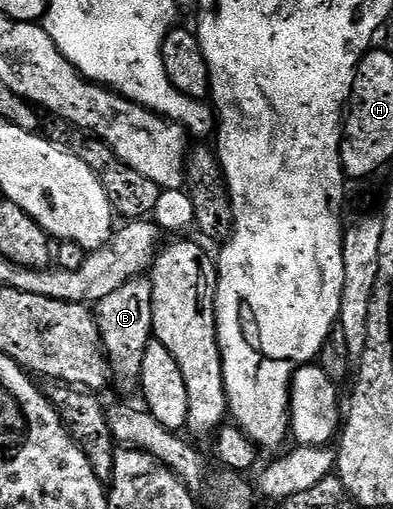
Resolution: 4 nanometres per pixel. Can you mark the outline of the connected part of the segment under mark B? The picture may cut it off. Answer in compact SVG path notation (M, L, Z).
M148 278L128 279L115 289L115 293L103 297L103 301L95 305L101 345L105 349L105 358L109 360L109 373L121 391L136 392L141 381L143 353L147 353L147 345L153 339L152 288Z

